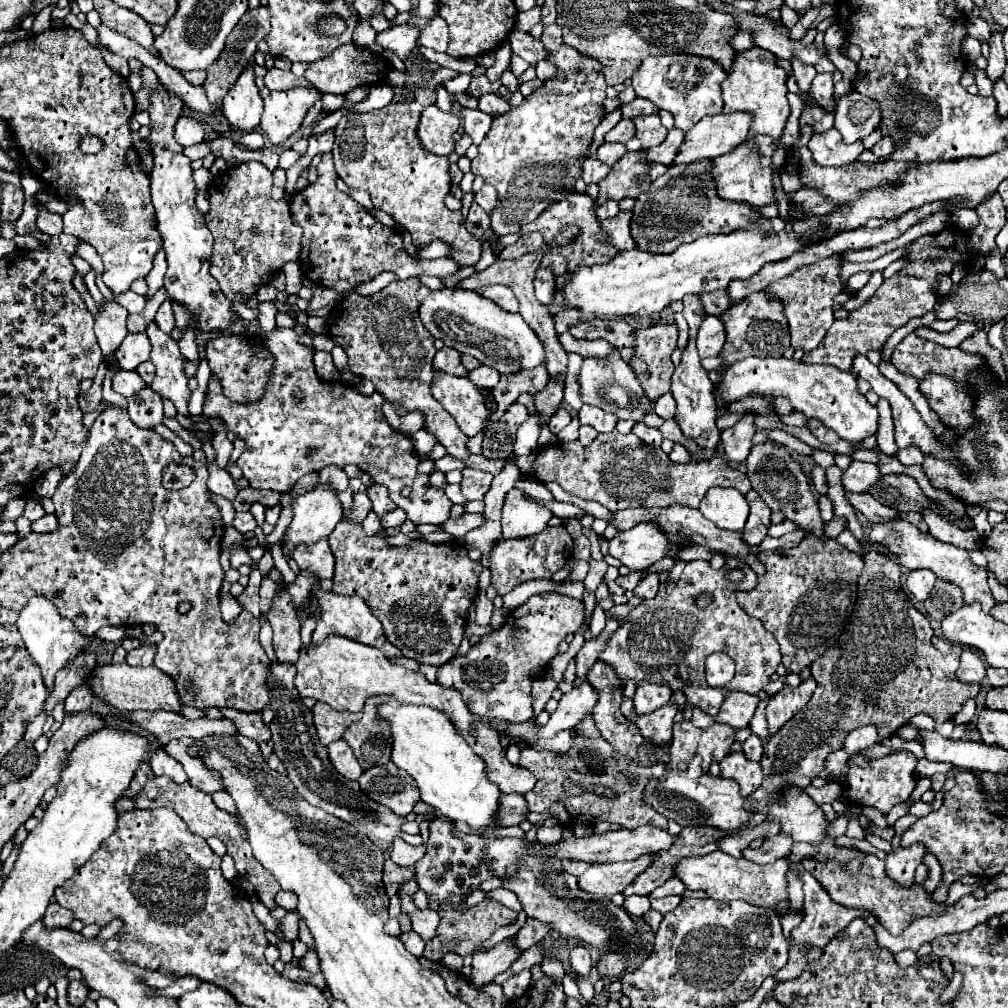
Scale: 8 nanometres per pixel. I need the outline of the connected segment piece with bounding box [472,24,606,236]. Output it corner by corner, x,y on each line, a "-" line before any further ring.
558,24
544,26
542,44
548,52
548,60
556,66
556,74
546,80
532,96
526,96
520,106
492,120
486,138
478,146
478,156
472,160
472,172
482,176
486,184
492,184
498,190
498,208
490,212
492,230
498,236
520,232
524,224
534,222
550,204
560,202
570,192
574,192
576,180
582,178
582,162
586,160
586,152
594,140
594,128
606,116
606,80
602,76
602,64
566,46
562,42

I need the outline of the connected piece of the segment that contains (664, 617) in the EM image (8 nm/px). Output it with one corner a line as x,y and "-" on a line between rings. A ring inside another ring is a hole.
730,558
726,568
742,568
746,578
740,584
734,584
724,580
724,568
714,570
708,560
688,562
678,584
660,584
656,598
642,600
628,614
628,618
624,618
600,658
614,664
622,680
634,678
636,682
650,680
670,684
674,692
682,690
694,706
712,716
718,714
724,700
724,692
710,688
706,681
704,664
706,656
712,652
726,652
736,662
736,676
730,680
730,688
734,686
736,690
748,694
766,690
766,686
772,682
770,676
776,672
782,658
778,642
758,618
748,616
736,602
736,592
750,592
758,578
746,562
736,558
-
706,590
714,596
714,602
708,610
698,610
694,604
696,594

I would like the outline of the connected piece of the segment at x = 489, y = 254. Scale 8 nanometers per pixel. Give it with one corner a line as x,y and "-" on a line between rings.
488,242
482,243
482,254
480,262
476,264
476,272
486,269
493,263
494,260
495,257
490,244

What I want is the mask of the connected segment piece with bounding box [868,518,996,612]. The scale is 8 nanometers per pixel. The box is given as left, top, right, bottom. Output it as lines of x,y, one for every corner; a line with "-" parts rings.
898,518
898,520
888,520
888,522
880,522
880,524
874,524
870,528
870,542
876,542
876,544
882,544
886,546
886,550
902,564
906,566
908,570
918,570
918,568
930,568
938,578
944,578
944,580
950,580
954,584
958,584
964,592
964,602
974,602
978,600
982,604
982,610
984,612
990,612
990,608
996,604
992,592
990,592
990,586
988,586
988,574
984,568
976,566
968,552
958,548
958,546
952,546
948,542
940,542
936,540
930,532
922,532
918,530
914,524

